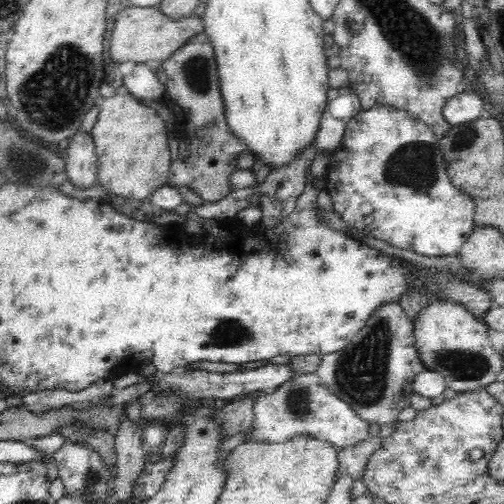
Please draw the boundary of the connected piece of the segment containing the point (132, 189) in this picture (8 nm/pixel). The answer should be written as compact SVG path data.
M124 90L114 96L101 99L97 121L91 130L98 155L97 183L106 187L114 196L145 200L170 178L170 148L165 121L156 113L155 104L136 100Z

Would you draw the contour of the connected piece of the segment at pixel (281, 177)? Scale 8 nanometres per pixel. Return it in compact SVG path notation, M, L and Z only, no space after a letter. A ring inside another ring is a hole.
M314 136L308 144L304 144L302 148L296 148L296 152L292 154L292 158L288 162L274 165L264 182L232 190L232 193L228 194L222 201L204 203L202 208L198 208L195 212L203 219L226 219L234 217L241 210L258 207L264 212L262 221L266 222L266 225L276 225L288 217L288 214L294 209L298 195L305 190L308 168L317 152L317 140Z

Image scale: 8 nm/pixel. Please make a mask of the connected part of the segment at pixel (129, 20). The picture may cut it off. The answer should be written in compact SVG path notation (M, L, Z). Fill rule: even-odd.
M160 7L125 8L119 12L114 21L111 35L111 58L122 63L129 60L136 63L146 63L148 60L165 61L177 50L180 50L193 36L204 33L203 18L194 13L184 18L170 18Z

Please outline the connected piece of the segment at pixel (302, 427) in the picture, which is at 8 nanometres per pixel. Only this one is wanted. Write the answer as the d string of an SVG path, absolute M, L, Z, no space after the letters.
M316 372L304 373L295 381L283 384L272 394L258 396L255 404L255 430L247 440L261 438L264 442L286 442L294 434L307 432L318 439L331 442L338 451L355 451L363 440L374 435L372 426L347 402L330 393Z

